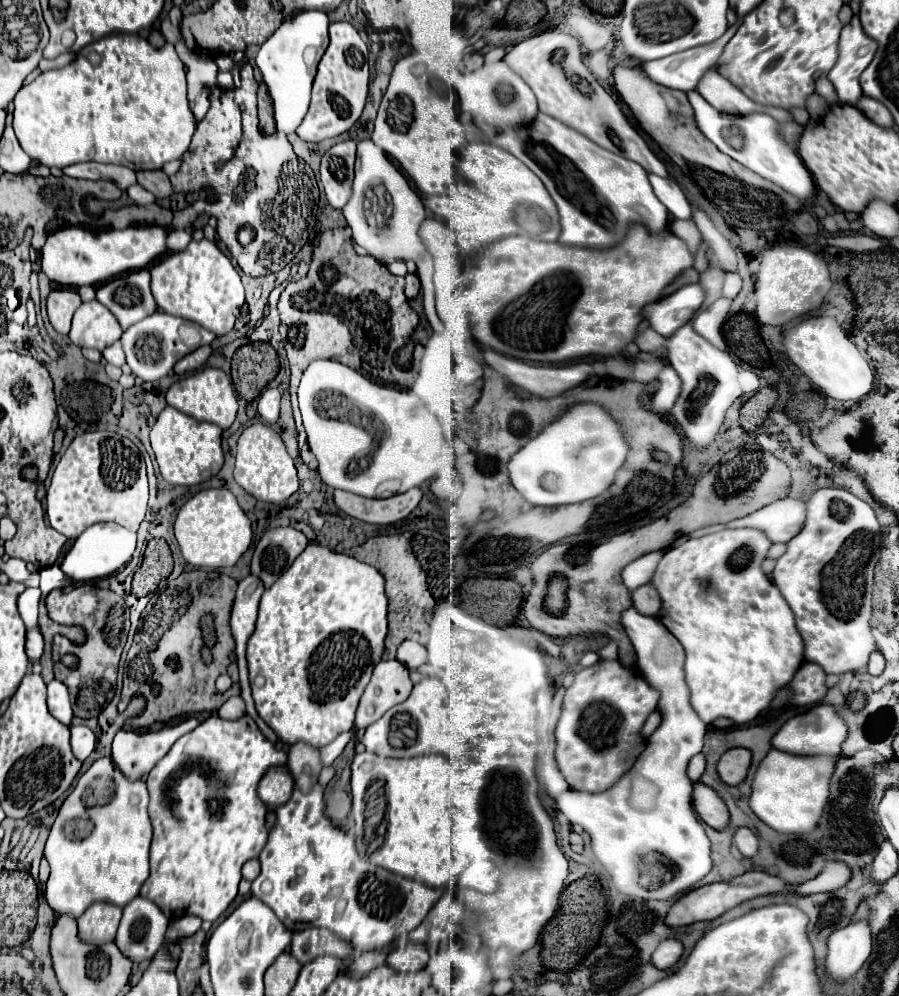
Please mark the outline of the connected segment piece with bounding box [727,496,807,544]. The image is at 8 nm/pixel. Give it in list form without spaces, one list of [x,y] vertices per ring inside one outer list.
[[[797,498],[777,500],[745,518],[731,520],[729,528],[757,528],[769,536],[771,542],[789,542],[805,526],[807,502]]]

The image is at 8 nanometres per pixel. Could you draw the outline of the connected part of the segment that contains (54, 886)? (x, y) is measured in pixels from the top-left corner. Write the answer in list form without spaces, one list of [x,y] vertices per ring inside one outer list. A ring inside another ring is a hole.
[[[109,756],[95,760],[89,770],[81,774],[73,792],[59,808],[43,852],[45,860],[51,866],[45,898],[57,914],[73,914],[75,918],[79,918],[93,902],[113,902],[123,908],[139,894],[141,884],[149,878],[149,844],[153,834],[147,814],[147,802],[149,794],[145,780],[129,780]]]

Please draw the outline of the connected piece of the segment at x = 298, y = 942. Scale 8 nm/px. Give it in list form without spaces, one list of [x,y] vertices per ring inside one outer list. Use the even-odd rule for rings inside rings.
[[[307,928],[301,932],[295,932],[289,944],[289,954],[301,964],[309,964],[319,956],[335,956],[335,958],[345,958],[353,950],[349,944],[341,944],[337,936],[331,932],[325,932],[321,928]]]

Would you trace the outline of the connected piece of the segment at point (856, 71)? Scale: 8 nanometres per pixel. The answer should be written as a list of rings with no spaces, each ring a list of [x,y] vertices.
[[[855,14],[841,32],[839,60],[827,76],[837,88],[837,94],[843,102],[855,104],[863,96],[863,90],[859,86],[859,76],[871,64],[875,52],[877,52],[877,42],[863,32],[859,16]]]

